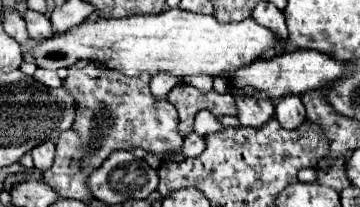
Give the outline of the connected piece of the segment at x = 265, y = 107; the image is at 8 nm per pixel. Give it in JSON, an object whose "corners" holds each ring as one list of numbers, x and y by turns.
{"corners":[[236,96,236,106,238,106,238,120,242,126,260,128,270,118,274,118,274,104,268,98]]}

